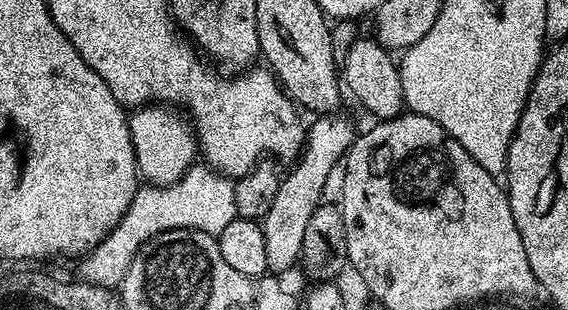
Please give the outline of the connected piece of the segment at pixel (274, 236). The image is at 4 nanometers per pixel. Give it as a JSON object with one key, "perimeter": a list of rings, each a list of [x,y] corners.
{"perimeter":[[[320,115],[313,125],[309,124],[304,138],[304,147],[296,158],[289,173],[283,174],[278,195],[274,195],[274,203],[270,203],[270,211],[262,219],[266,235],[266,263],[273,274],[281,275],[287,269],[296,269],[302,251],[302,239],[306,236],[306,223],[310,223],[310,215],[322,203],[320,197],[328,180],[332,177],[332,168],[345,160],[346,154],[358,136],[355,129],[341,115]]]}

